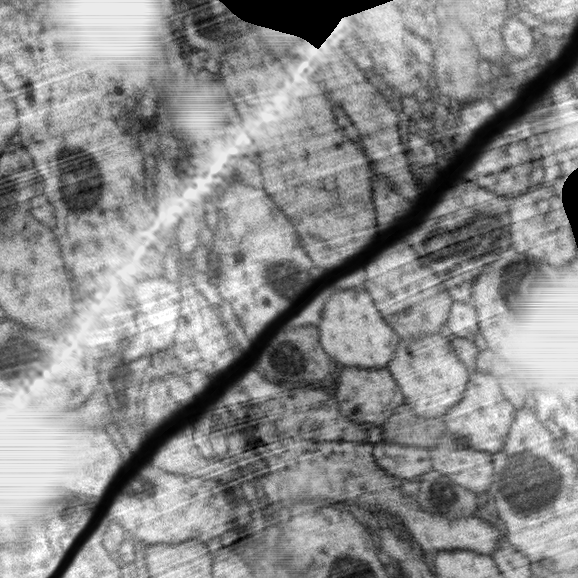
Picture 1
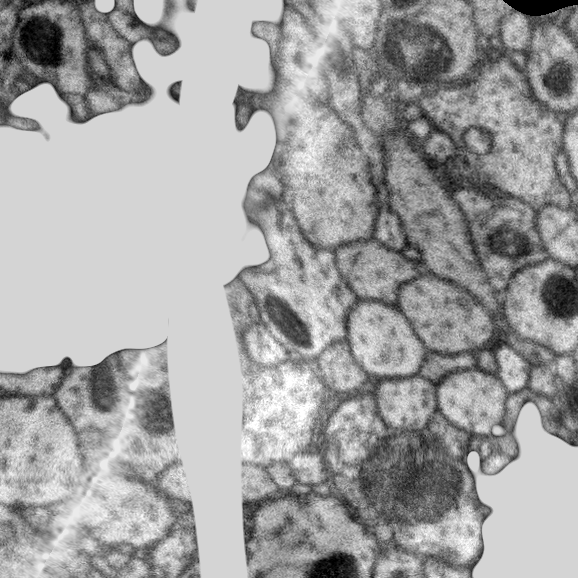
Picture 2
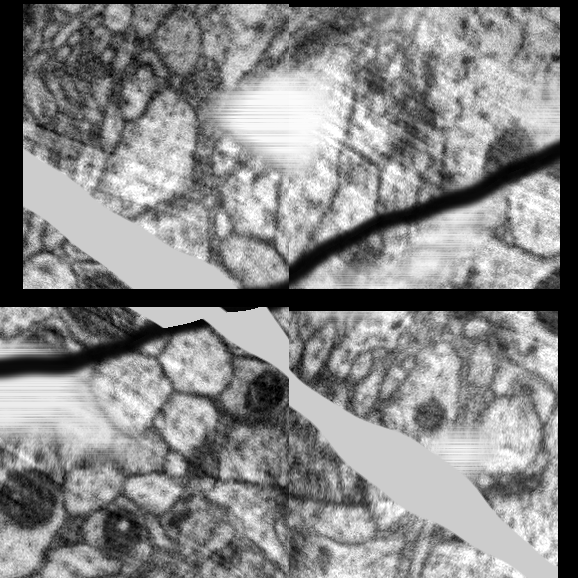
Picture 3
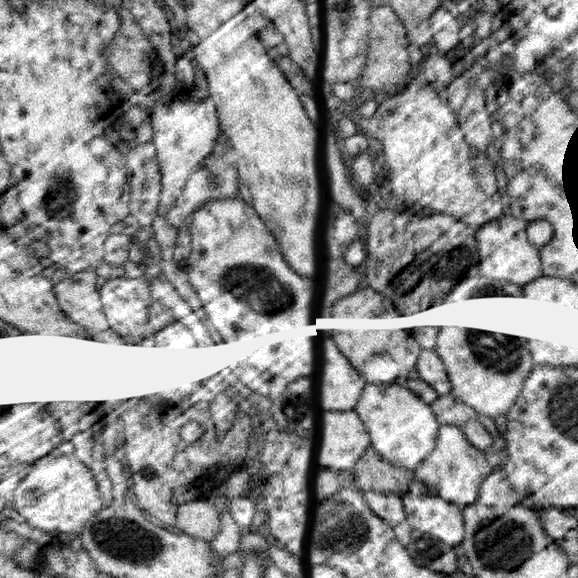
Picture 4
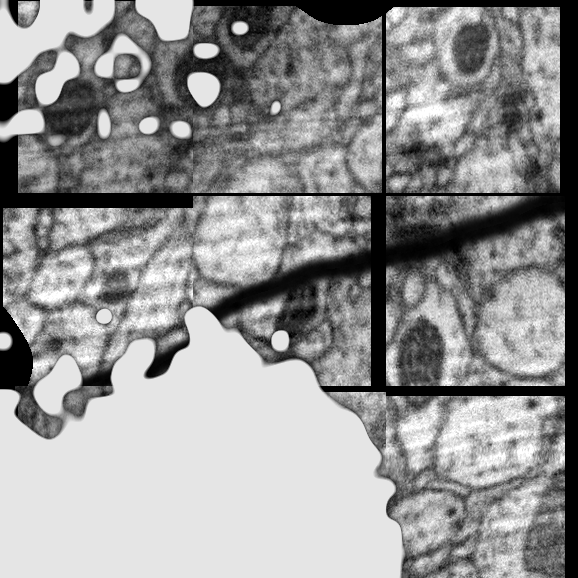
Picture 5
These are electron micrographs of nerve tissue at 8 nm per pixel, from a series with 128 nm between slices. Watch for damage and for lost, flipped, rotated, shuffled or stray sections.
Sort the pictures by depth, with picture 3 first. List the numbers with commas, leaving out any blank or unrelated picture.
3, 1, 4, 2, 5

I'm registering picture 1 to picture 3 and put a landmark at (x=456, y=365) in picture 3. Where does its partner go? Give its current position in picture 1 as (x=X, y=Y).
(x=133, y=400)

